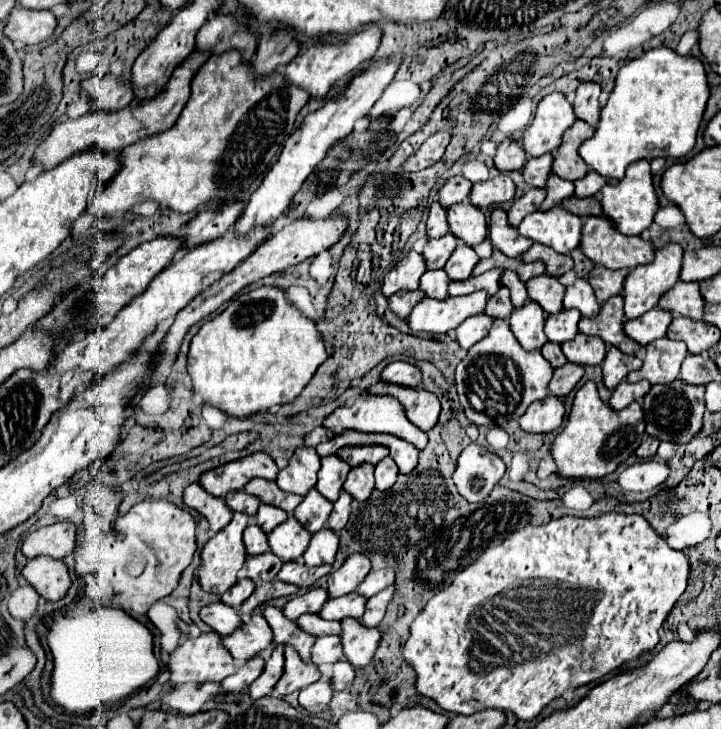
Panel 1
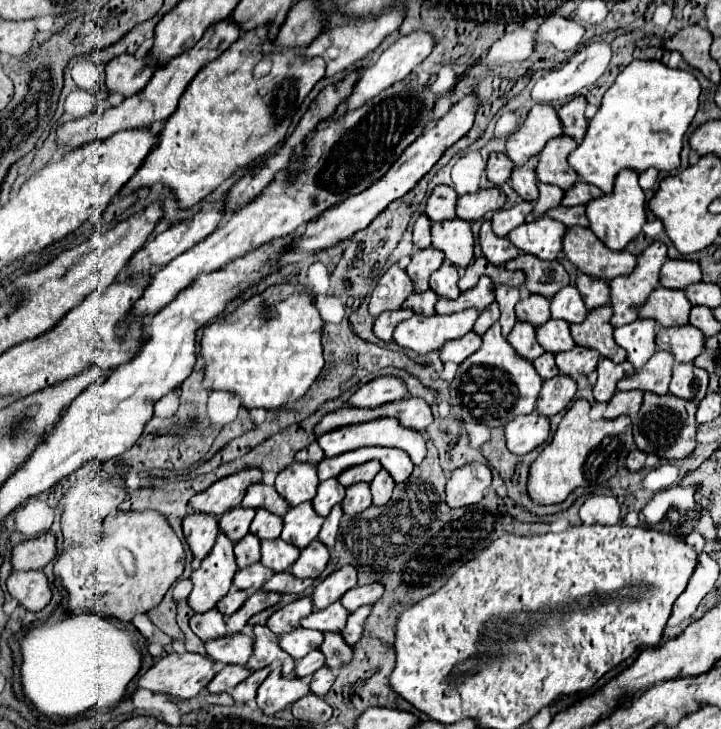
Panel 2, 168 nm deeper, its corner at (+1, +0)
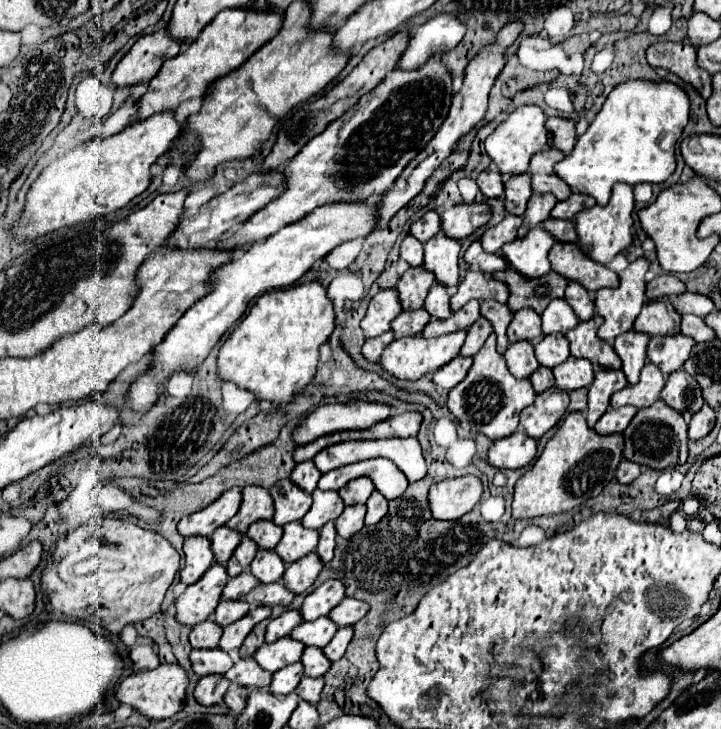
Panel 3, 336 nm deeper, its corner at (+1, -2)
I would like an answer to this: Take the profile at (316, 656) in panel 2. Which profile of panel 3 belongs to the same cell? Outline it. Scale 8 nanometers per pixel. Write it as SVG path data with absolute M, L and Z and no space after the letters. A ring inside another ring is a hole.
M296 662L288 668L282 668L280 672L276 672L272 676L272 684L270 684L270 692L274 696L288 696L290 692L296 690L298 682L302 678L302 664Z

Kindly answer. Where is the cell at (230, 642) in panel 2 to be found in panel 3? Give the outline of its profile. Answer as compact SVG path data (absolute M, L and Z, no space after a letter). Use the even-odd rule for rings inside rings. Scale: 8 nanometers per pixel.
M220 648L212 650L192 650L190 652L190 662L192 662L192 672L196 676L208 676L208 674L224 674L232 668L232 660L228 652Z

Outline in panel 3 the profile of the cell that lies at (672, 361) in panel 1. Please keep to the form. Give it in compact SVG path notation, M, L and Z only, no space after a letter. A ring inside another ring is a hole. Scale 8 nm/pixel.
M648 362L640 372L640 382L616 392L610 400L610 406L612 408L634 406L638 410L648 408L650 404L654 404L658 400L662 388L664 388L664 376L660 374L660 368L656 368L654 364Z

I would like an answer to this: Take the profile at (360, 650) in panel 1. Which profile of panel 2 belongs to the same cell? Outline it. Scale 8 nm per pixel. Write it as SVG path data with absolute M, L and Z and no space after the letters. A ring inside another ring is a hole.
M342 632L324 634L324 642L322 642L320 650L326 656L326 666L332 670L346 666L354 658L354 646L348 646L348 642L344 642Z

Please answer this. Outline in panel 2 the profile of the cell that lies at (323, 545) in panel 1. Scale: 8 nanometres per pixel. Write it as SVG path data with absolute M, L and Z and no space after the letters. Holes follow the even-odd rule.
M314 540L300 552L300 558L294 562L290 572L298 578L308 578L308 576L318 578L324 572L328 558L330 558L328 548L320 540Z

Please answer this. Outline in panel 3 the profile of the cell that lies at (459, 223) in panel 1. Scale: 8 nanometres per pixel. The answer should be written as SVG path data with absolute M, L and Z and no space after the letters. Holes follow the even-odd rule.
M442 232L424 244L424 270L432 272L436 282L452 288L458 284L460 242L450 240Z

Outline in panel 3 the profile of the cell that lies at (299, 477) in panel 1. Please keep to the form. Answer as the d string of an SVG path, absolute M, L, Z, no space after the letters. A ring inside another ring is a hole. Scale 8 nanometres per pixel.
M280 480L276 482L276 486L270 488L272 500L274 500L274 518L272 522L278 526L284 526L292 520L300 520L312 504L312 498L296 488L290 480Z

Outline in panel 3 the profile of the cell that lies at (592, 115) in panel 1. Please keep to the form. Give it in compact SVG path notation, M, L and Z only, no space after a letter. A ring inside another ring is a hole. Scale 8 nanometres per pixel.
M548 118L546 120L546 128L552 136L552 146L562 150L566 156L572 152L574 144L576 144L576 130L574 130L574 122L572 120L564 120L564 118Z

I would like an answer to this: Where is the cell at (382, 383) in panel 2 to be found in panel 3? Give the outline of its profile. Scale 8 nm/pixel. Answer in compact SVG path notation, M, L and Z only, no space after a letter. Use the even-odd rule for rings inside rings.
M352 400L346 404L324 404L304 418L304 422L294 430L292 442L296 446L304 446L326 434L344 430L366 430L372 424L386 420L390 412L392 410L388 406L362 400Z

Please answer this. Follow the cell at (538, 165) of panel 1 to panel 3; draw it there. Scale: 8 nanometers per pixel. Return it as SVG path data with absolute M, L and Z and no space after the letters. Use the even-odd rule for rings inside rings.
M520 174L520 176L510 176L504 184L504 208L508 214L514 216L524 216L526 202L532 196L530 188L530 174Z

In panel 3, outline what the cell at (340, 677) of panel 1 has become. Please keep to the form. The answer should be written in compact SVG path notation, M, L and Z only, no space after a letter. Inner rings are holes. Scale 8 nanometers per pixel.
M304 676L296 688L296 694L310 702L310 704L318 704L320 702L320 692L322 692L322 686L324 686L324 678L308 678Z

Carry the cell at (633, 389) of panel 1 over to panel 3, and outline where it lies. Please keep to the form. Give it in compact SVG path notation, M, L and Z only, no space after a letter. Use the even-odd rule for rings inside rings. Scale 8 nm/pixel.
M622 406L622 408L610 408L608 412L604 412L604 416L596 422L594 430L602 436L608 434L622 434L626 430L626 426L630 424L630 420L634 418L638 410L634 406Z

